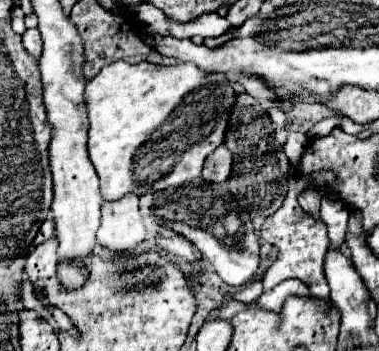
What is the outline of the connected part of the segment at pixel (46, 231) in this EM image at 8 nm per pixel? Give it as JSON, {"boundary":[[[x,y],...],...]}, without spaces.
{"boundary":[[[46,219],[46,221],[42,223],[42,227],[40,227],[40,231],[38,231],[38,235],[34,237],[34,241],[32,241],[30,247],[36,247],[38,243],[50,239],[52,235],[54,235],[54,221],[52,221],[52,219]]]}

